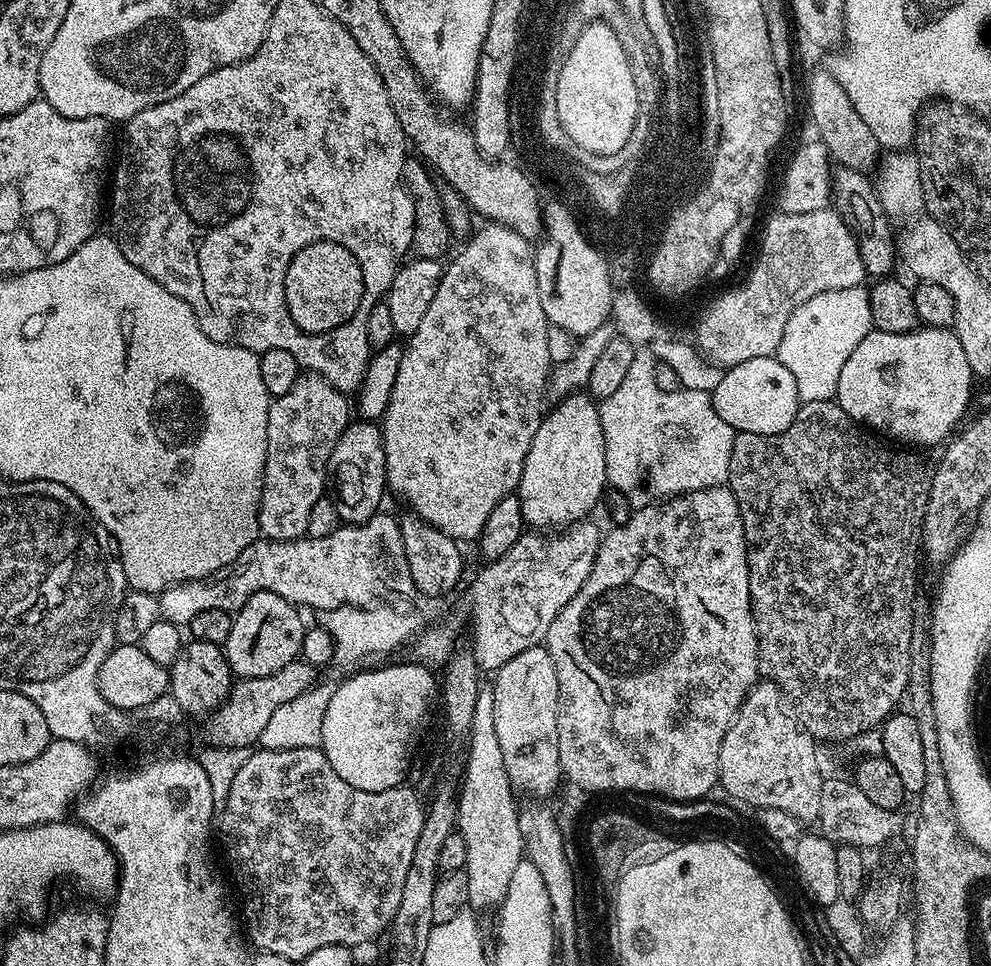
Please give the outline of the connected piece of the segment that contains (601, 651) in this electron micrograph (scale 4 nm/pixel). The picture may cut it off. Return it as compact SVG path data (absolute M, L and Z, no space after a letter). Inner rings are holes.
M727 486L719 488L703 488L693 492L683 492L680 496L674 496L667 500L659 501L645 508L635 509L628 519L617 523L613 532L605 531L600 541L600 549L594 558L594 566L582 582L582 588L550 622L550 630L546 634L543 647L548 649L550 658L554 658L554 666L558 670L558 754L560 755L560 771L569 780L579 781L579 789L588 792L653 792L657 798L665 801L703 801L708 791L717 787L720 778L720 763L718 754L722 750L722 738L726 738L726 730L734 722L746 694L757 683L758 669L760 667L760 655L758 654L758 642L756 641L756 623L752 617L752 599L750 598L750 574L748 573L748 551L746 550L746 538L744 537L744 527L742 526L742 514L738 502L734 498L732 489Z

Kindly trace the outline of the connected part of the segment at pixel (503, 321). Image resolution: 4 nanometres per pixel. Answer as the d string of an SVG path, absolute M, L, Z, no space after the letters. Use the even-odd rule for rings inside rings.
M488 222L483 226L485 228L478 232L476 230L467 239L468 245L441 271L438 290L434 293L434 299L430 301L430 310L426 310L418 330L414 330L414 334L407 337L404 344L402 362L398 366L398 378L394 382L394 394L390 394L390 402L380 424L386 454L387 491L391 495L393 492L394 495L401 496L411 511L457 542L475 541L482 526L486 526L486 518L490 518L494 506L498 506L498 502L502 502L504 496L511 496L519 489L526 454L530 450L530 442L534 442L534 434L542 419L540 399L545 399L548 374L553 366L550 349L546 343L550 325L546 318L546 310L542 310L542 298L538 298L538 274L533 245L525 236L504 224Z

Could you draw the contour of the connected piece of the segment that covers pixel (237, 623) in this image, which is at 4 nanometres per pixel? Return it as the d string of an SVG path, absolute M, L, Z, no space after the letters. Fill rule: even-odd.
M259 592L251 596L232 617L230 638L223 644L224 657L228 660L233 673L240 678L262 678L282 670L290 661L300 656L300 647L304 641L306 623L300 617L301 609L273 592Z

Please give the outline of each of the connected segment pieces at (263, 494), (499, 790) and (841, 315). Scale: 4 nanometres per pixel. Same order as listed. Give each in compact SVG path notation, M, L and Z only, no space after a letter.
M305 371L286 390L286 394L275 397L268 406L266 426L266 462L264 463L264 485L260 491L260 536L266 540L299 540L308 531L314 504L325 495L326 473L330 454L338 438L350 423L350 400L330 382L316 372Z
M481 687L478 694L473 726L470 727L466 741L467 750L464 781L461 779L458 784L455 827L466 842L463 871L469 878L468 904L473 909L495 909L504 903L504 896L514 878L514 870L518 870L526 853L521 845L521 831L518 830L518 796L506 774L506 762L502 762L498 734L494 731L494 698L491 687Z
M863 287L830 290L822 294L814 294L814 298L802 302L802 306L798 306L794 310L794 314L790 314L790 322L786 322L786 330L782 334L782 342L778 349L778 358L784 363L786 370L790 370L790 374L794 374L794 382L798 386L798 394L801 401L818 402L819 400L831 400L835 397L836 387L838 386L838 374L842 374L842 366L846 366L846 358L850 358L850 354L854 354L854 346L858 346L858 342L862 342L862 338L866 338L866 334L870 331L873 331L872 319L870 318L870 298Z

